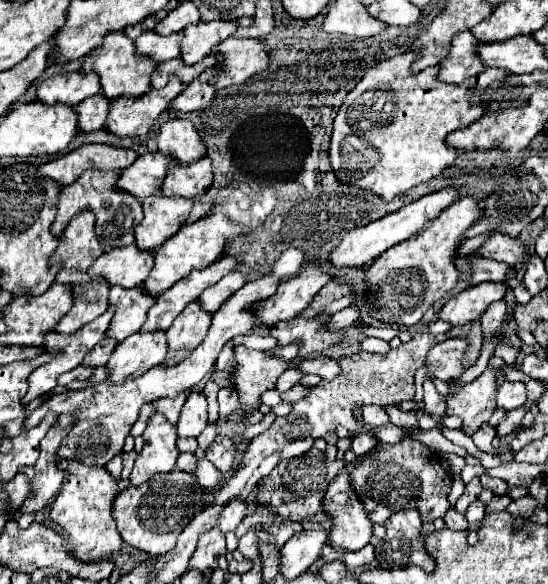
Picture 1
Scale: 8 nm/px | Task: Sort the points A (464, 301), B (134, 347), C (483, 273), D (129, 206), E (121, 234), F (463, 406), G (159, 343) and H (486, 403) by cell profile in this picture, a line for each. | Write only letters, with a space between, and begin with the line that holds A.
A
B G
C
D E
F H

